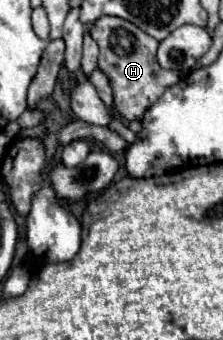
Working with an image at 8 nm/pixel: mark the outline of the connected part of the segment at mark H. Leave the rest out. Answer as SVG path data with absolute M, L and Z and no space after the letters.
M100 17L90 29L92 39L100 47L98 67L110 79L114 93L114 109L126 121L142 119L144 111L164 93L166 87L180 81L178 71L166 71L156 61L158 41L138 29L134 23L120 17Z

